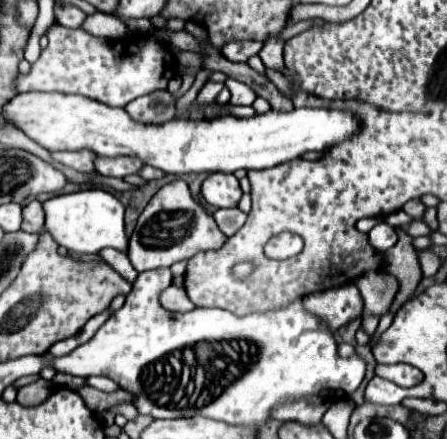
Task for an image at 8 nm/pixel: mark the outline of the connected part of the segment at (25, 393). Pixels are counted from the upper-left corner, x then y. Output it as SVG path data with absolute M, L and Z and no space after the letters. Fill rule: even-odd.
M37 379L17 391L17 403L35 405L35 403L41 403L43 399L47 399L49 393L51 393L51 383L45 379Z

